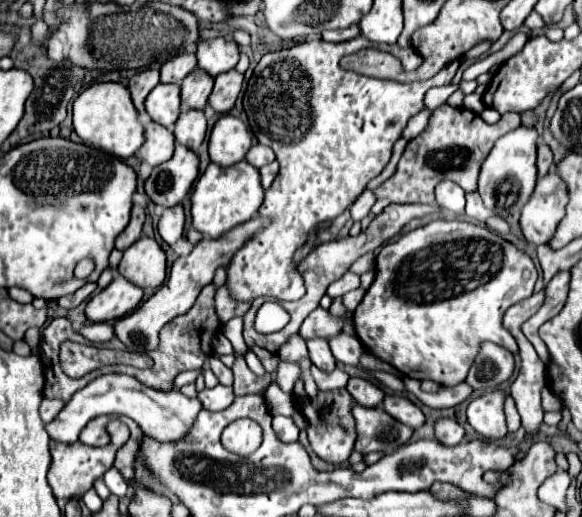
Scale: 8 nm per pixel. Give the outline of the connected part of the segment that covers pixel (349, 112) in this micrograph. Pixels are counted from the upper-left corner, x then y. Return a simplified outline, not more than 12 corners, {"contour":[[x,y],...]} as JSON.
{"contour":[[304,42],[256,64],[244,110],[280,172],[230,262],[236,300],[298,300],[292,260],[388,164],[424,94]]}

